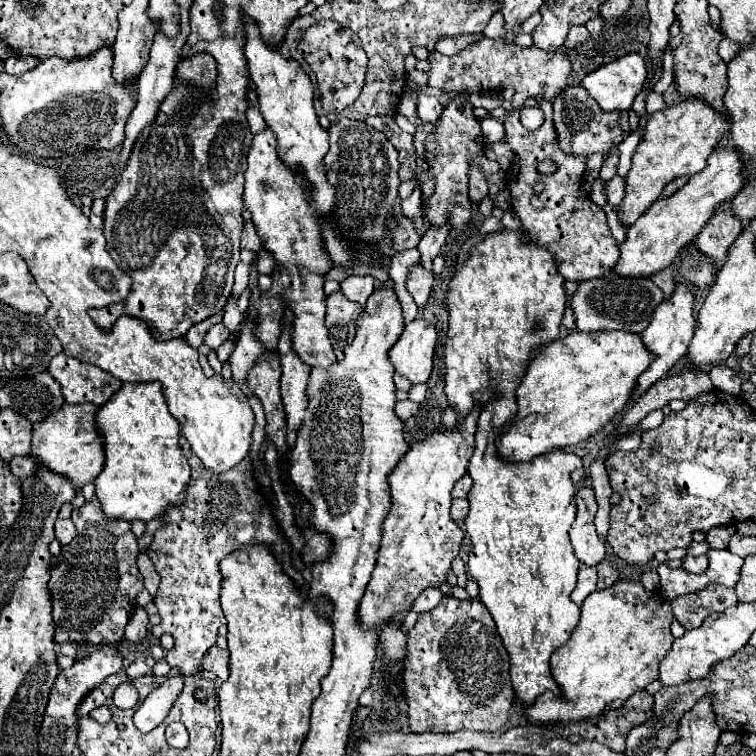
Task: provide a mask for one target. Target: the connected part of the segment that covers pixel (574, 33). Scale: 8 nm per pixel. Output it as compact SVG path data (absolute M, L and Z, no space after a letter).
M573 26L573 28L571 28L571 32L569 32L569 36L567 36L569 50L573 50L575 46L579 46L579 44L587 42L589 38L591 38L591 34L589 34L589 30L587 30L585 26Z

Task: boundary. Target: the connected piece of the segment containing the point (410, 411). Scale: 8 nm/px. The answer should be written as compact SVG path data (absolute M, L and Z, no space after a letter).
M403 400L403 402L397 402L397 404L395 404L395 414L397 414L401 420L411 418L417 410L419 410L419 404L415 404L415 402L411 402L411 400Z

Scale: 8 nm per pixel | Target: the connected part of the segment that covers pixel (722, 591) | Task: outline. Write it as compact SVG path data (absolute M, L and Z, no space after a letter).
M707 586L705 590L675 598L671 602L671 608L675 618L685 626L685 630L689 630L689 628L699 628L709 614L723 612L733 604L737 604L733 588Z

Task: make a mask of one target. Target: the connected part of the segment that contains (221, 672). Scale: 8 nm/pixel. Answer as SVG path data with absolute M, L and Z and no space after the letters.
M213 646L213 648L209 648L207 654L203 656L201 666L203 666L205 670L215 672L219 680L227 680L227 676L229 676L227 662L229 662L229 652L227 652L227 650L221 650L219 646Z

